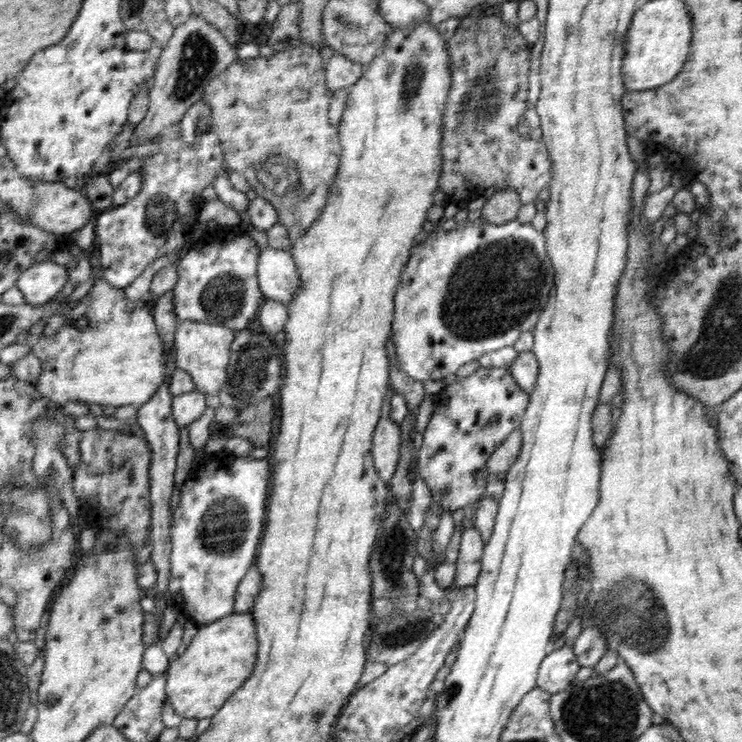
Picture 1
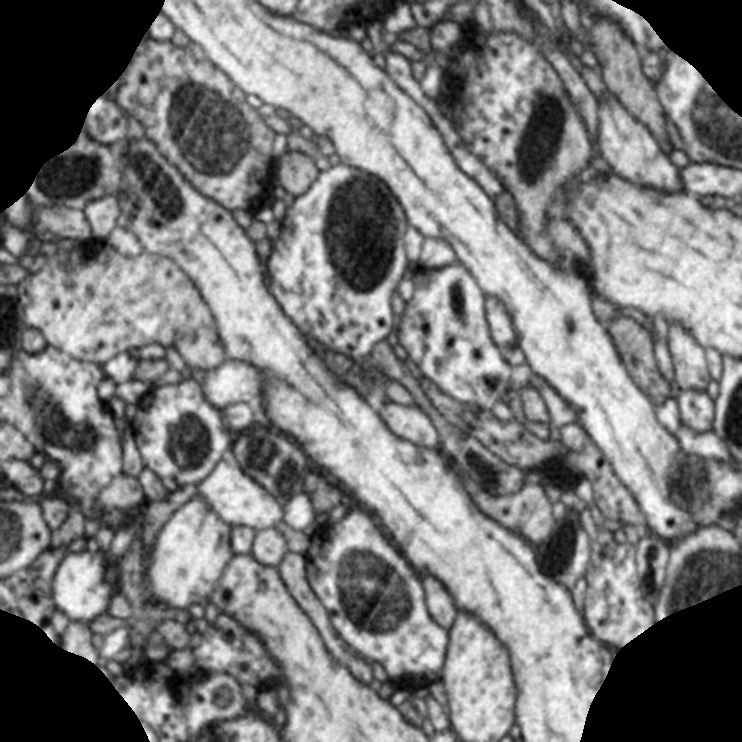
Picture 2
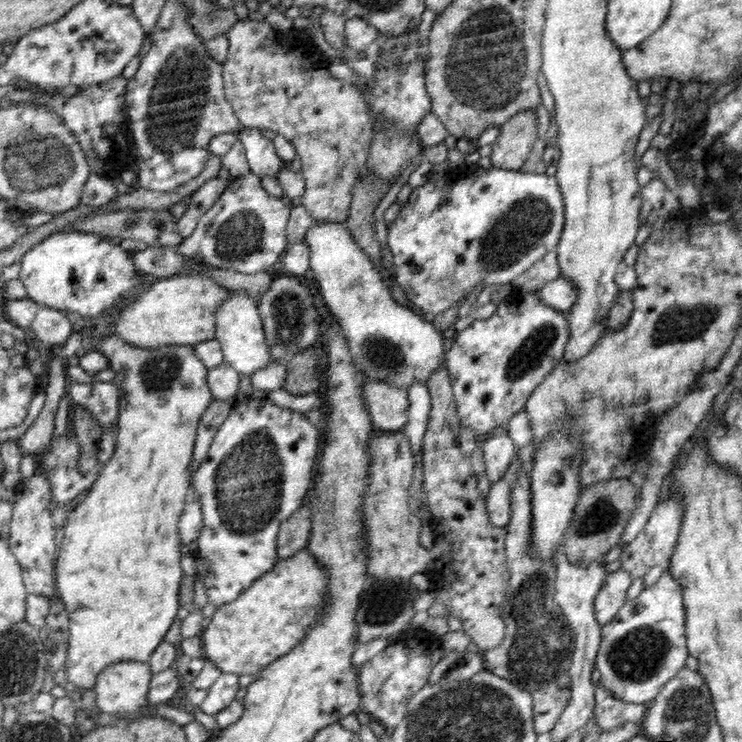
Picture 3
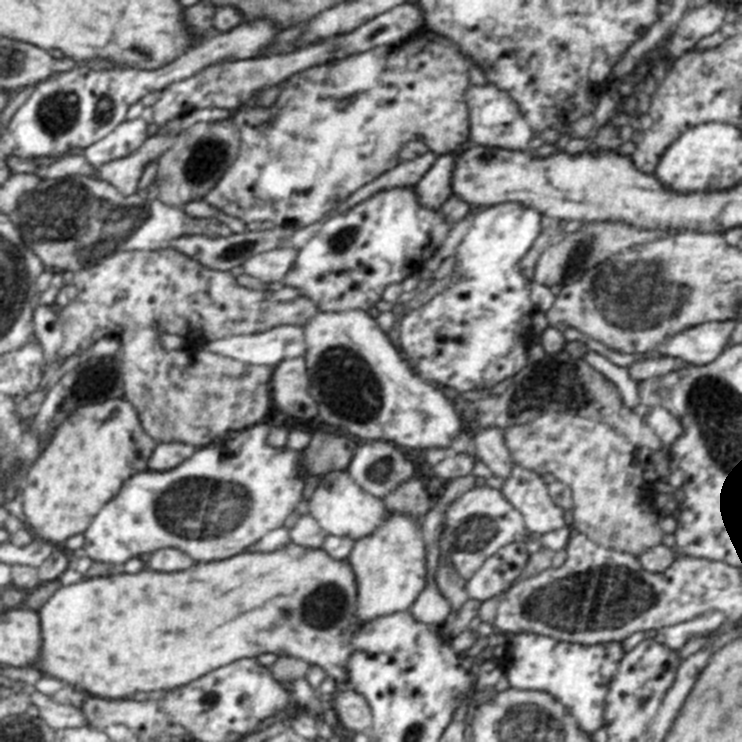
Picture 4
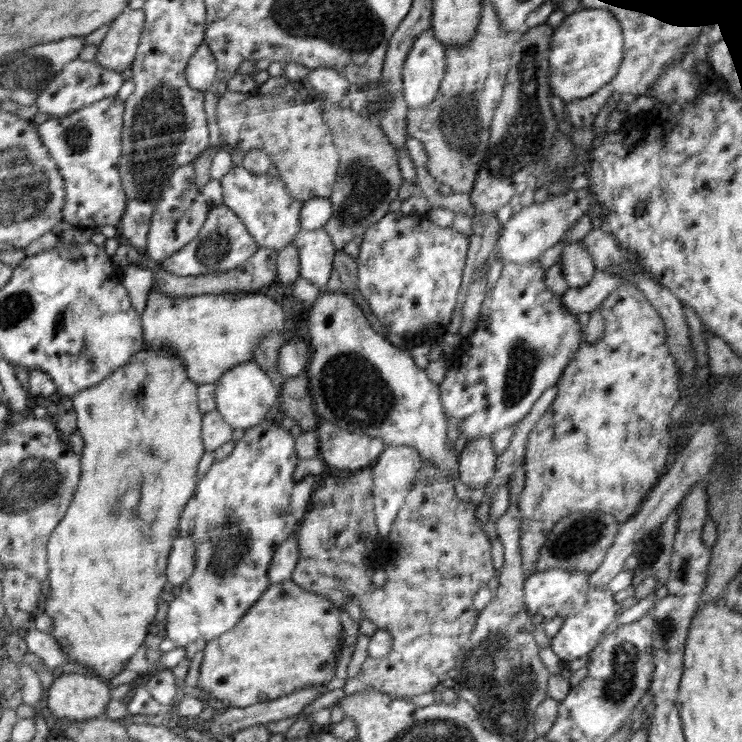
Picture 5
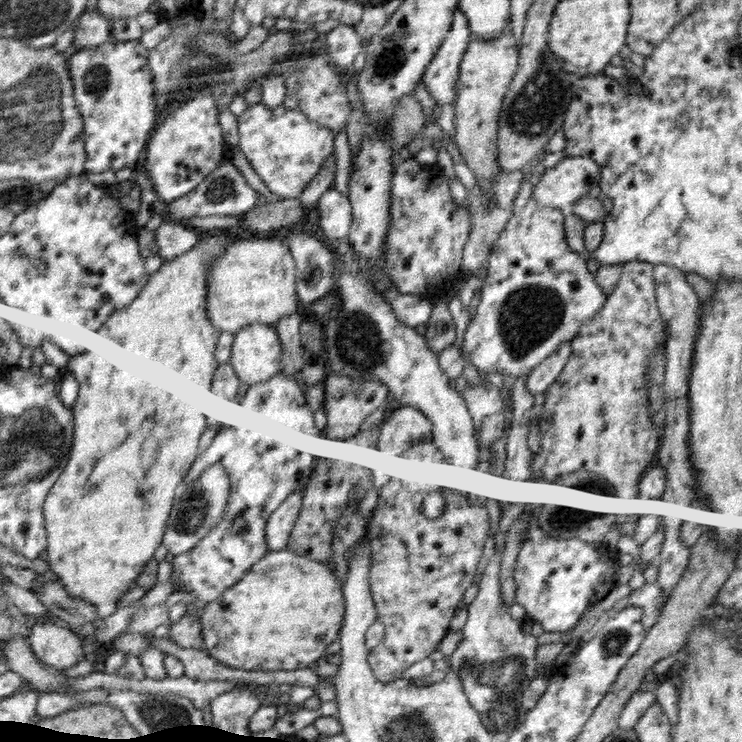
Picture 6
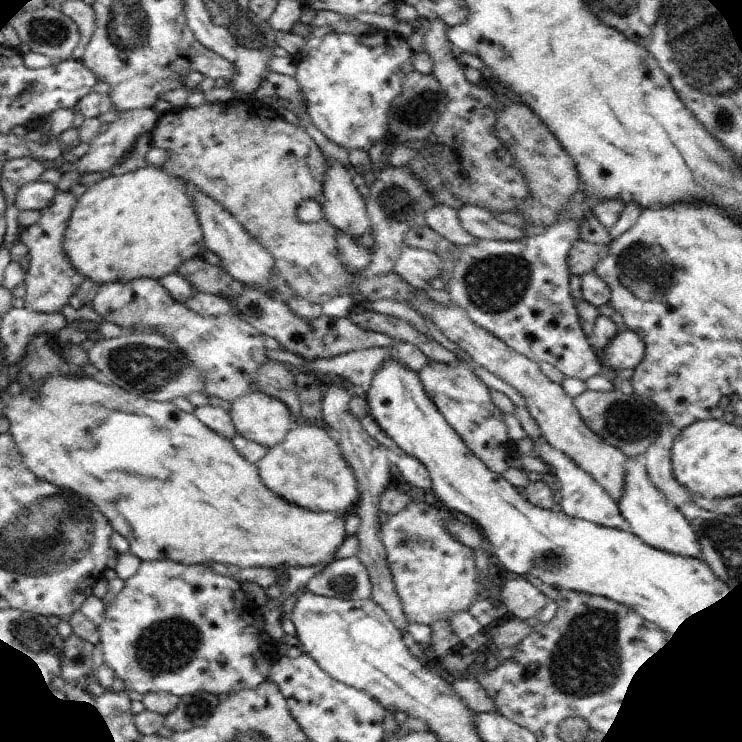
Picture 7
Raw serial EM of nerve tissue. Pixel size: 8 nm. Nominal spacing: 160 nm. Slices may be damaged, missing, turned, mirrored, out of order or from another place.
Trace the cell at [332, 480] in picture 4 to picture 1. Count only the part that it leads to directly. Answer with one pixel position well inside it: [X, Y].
[203, 350]

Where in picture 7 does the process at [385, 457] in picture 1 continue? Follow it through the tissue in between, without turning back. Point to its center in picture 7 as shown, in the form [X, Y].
[323, 336]

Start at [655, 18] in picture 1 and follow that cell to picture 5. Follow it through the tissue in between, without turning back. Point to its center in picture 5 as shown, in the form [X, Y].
[588, 49]

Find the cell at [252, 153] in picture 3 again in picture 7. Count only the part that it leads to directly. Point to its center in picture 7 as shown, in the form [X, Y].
[434, 569]

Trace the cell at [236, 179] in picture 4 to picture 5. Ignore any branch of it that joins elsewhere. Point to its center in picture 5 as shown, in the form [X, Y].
[605, 443]

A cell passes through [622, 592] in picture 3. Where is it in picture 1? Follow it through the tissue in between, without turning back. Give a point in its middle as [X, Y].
[560, 669]

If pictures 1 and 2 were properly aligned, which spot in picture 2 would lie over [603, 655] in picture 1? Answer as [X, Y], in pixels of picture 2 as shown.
[712, 381]

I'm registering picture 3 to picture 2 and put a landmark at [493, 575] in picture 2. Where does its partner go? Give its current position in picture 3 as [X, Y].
[338, 562]

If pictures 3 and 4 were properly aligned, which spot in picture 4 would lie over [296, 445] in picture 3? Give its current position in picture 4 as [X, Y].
[252, 466]

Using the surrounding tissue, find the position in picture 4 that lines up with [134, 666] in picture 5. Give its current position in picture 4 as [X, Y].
[64, 593]

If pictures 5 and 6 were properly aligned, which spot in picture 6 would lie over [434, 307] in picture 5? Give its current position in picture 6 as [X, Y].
[442, 266]

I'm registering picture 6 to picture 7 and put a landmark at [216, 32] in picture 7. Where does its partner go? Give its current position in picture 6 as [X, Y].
[482, 705]

